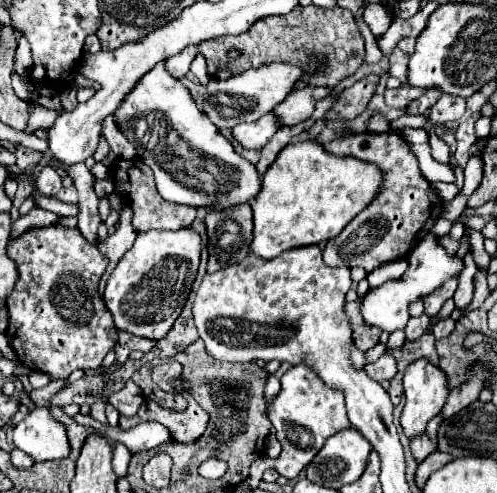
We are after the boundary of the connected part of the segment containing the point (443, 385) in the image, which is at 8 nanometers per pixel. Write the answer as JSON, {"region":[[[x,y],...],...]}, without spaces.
{"region":[[[418,358],[416,362],[412,362],[406,368],[406,374],[404,374],[404,396],[406,396],[406,400],[404,400],[404,410],[402,410],[400,424],[402,424],[404,432],[406,432],[406,436],[414,438],[420,432],[424,432],[426,422],[442,410],[442,406],[444,406],[444,402],[448,398],[448,376],[446,376],[446,372],[440,366],[432,364],[430,360]]]}

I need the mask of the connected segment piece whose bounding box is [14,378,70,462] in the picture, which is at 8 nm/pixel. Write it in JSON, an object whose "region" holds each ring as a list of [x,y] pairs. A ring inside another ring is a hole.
{"region":[[[66,378],[62,380],[52,380],[46,388],[42,390],[32,390],[30,392],[30,398],[32,402],[36,404],[36,408],[14,428],[14,446],[22,452],[26,452],[32,460],[36,462],[44,462],[44,460],[56,460],[56,458],[64,458],[70,454],[70,444],[68,444],[68,438],[66,438],[66,428],[64,424],[56,422],[50,412],[48,412],[48,400],[60,390],[66,386]]]}

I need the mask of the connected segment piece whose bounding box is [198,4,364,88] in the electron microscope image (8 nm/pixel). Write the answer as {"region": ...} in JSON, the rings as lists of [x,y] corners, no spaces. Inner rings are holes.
{"region":[[[296,6],[286,16],[268,16],[264,20],[258,20],[248,32],[238,36],[222,36],[216,40],[206,40],[198,46],[200,54],[204,54],[208,64],[208,76],[212,78],[228,78],[232,74],[242,72],[244,68],[258,68],[272,62],[284,62],[284,64],[298,64],[306,66],[308,60],[314,56],[322,58],[322,68],[318,72],[312,72],[298,84],[298,88],[306,86],[336,86],[340,80],[352,76],[364,60],[364,40],[360,36],[360,30],[354,22],[354,16],[350,10],[344,8],[320,8],[320,6]],[[230,48],[238,48],[242,54],[236,62],[228,62],[226,52]]]}

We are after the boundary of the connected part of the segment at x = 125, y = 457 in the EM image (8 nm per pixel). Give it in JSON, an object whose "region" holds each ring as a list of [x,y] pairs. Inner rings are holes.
{"region":[[[116,442],[116,448],[114,448],[114,466],[116,466],[116,472],[118,476],[126,476],[128,472],[128,464],[130,464],[130,450],[122,444],[122,442]]]}

